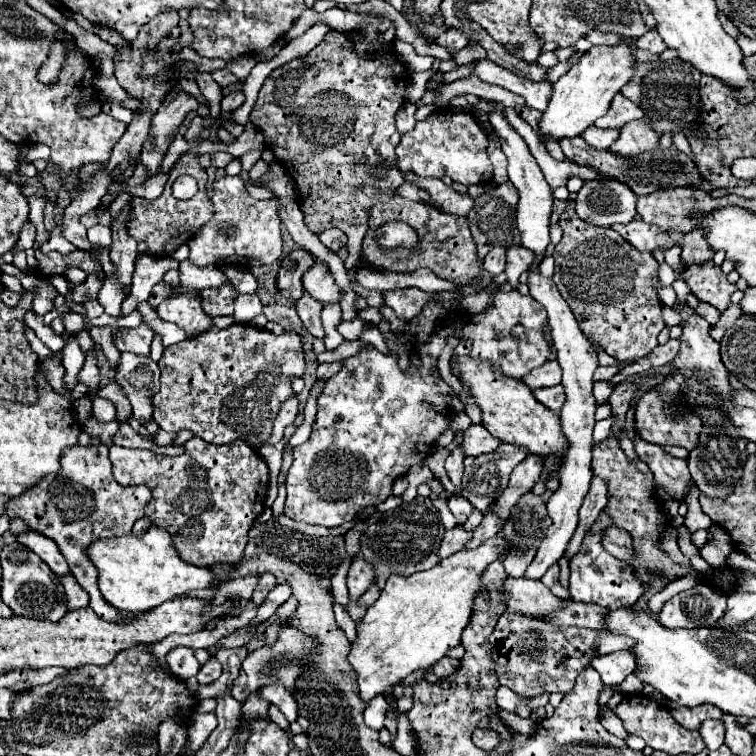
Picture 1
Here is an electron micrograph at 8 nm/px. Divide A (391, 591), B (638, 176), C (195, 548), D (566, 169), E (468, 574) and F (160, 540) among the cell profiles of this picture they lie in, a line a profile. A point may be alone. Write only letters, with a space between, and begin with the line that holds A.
A E
B
C
D
F

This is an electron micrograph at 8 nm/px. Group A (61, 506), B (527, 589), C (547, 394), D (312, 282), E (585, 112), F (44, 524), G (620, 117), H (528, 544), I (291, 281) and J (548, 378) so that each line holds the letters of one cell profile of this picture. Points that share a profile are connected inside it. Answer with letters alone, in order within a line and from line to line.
A F
B
C
D
E
G
H
I
J

